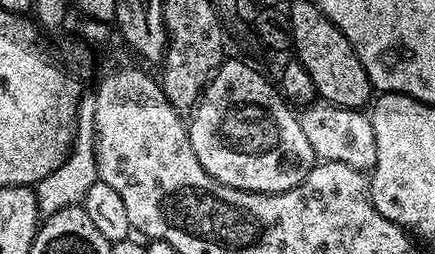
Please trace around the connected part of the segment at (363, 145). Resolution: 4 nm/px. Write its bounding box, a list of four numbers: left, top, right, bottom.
[299,99,377,172]

